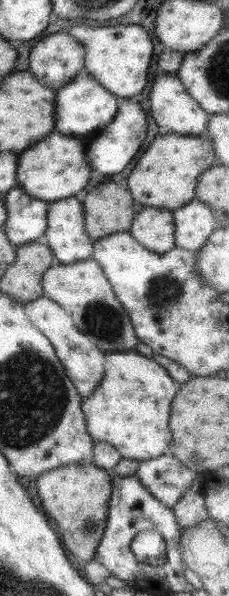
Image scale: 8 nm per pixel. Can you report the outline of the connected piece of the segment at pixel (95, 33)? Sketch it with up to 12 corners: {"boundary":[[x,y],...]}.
{"boundary":[[139,25],[65,27],[82,67],[116,98],[138,98],[151,41]]}

